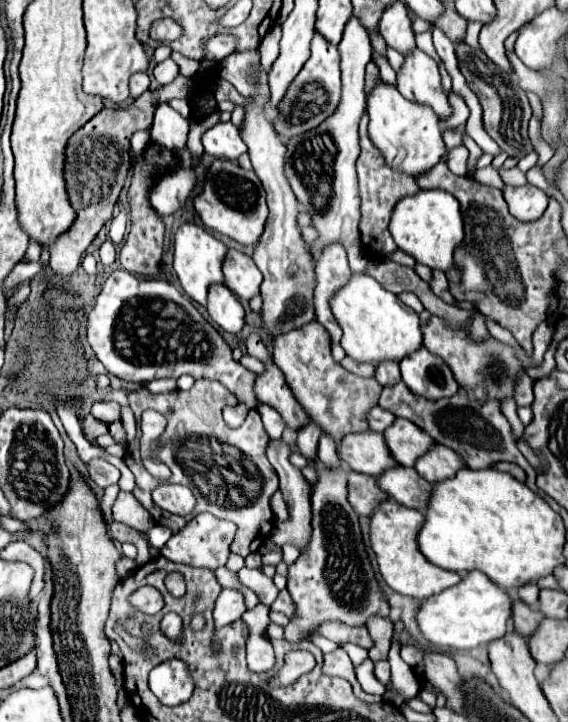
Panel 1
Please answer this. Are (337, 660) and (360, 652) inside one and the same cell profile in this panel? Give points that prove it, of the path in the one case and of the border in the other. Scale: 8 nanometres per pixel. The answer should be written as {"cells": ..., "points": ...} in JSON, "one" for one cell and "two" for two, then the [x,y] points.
{"cells":"two","points":[[340,648],[344,648],[346,650],[346,653],[348,653],[348,655],[350,656],[350,659],[352,660],[354,666]]}

